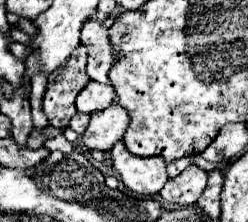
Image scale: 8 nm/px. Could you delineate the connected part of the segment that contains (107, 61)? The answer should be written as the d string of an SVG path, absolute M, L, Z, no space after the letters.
M88 19L82 27L82 43L88 47L88 77L98 83L110 83L108 71L116 63L116 51L110 45L110 35L104 23Z

